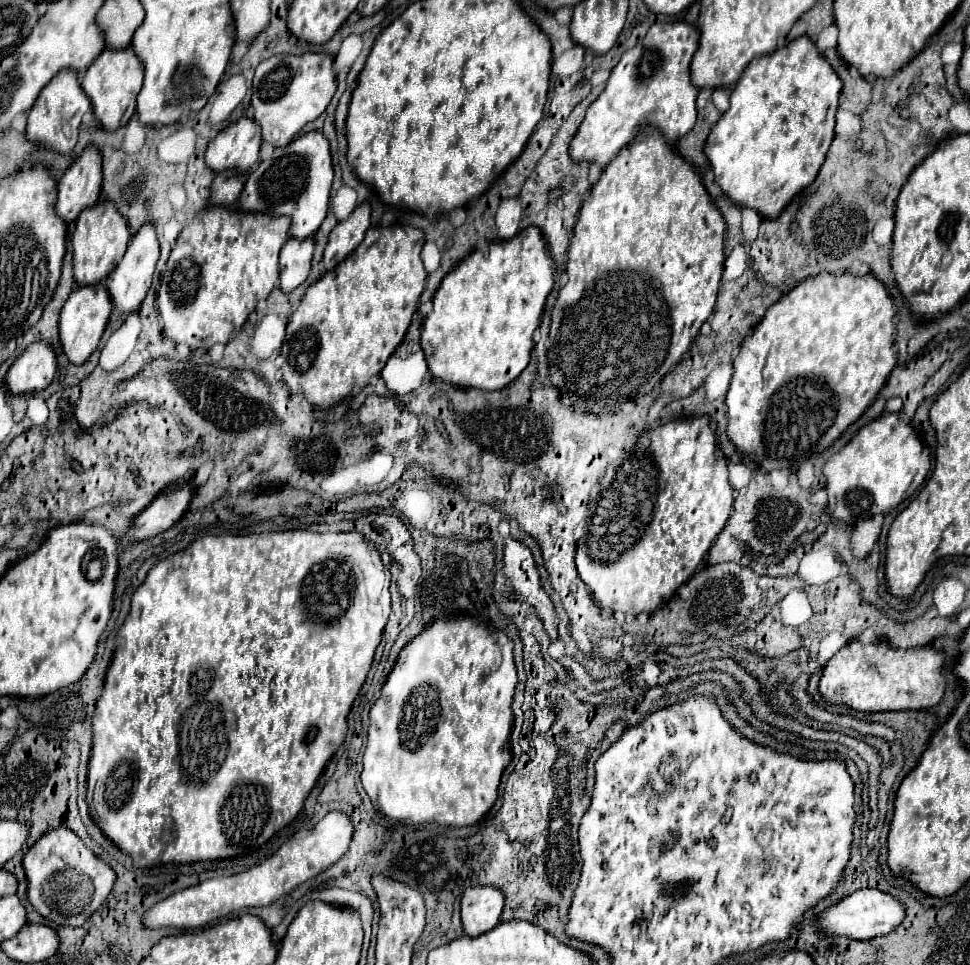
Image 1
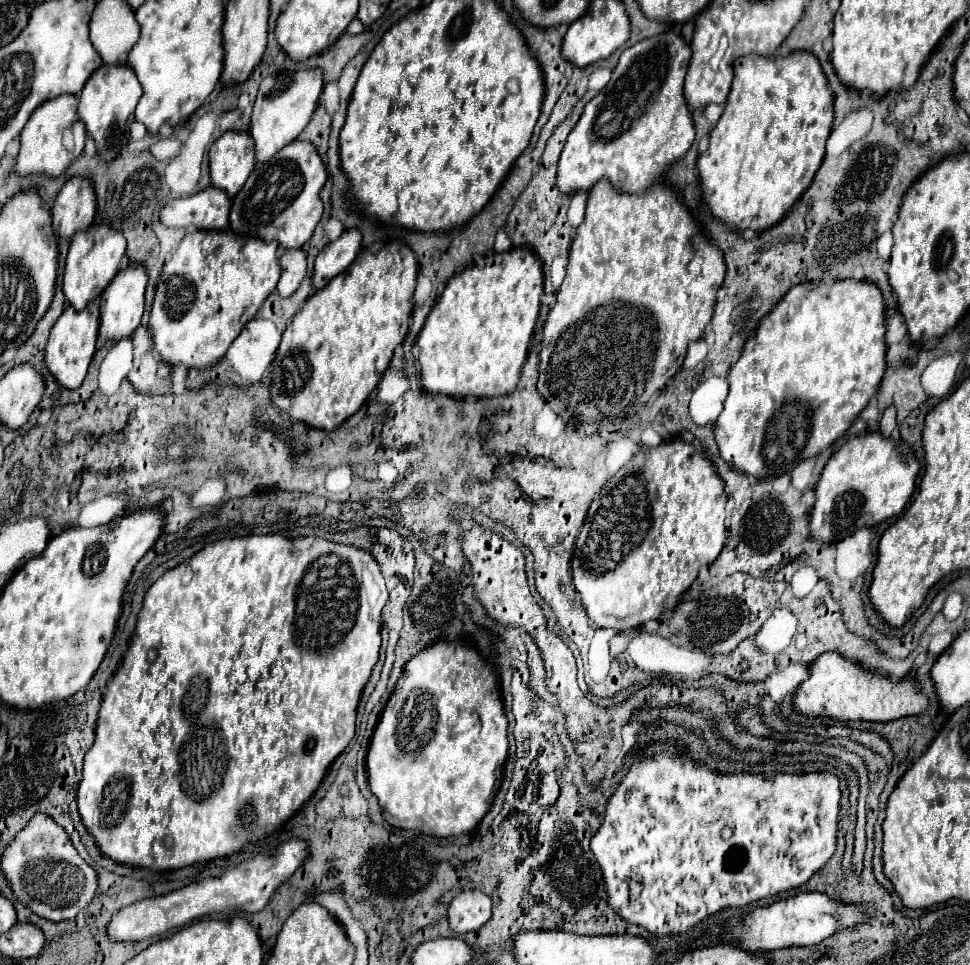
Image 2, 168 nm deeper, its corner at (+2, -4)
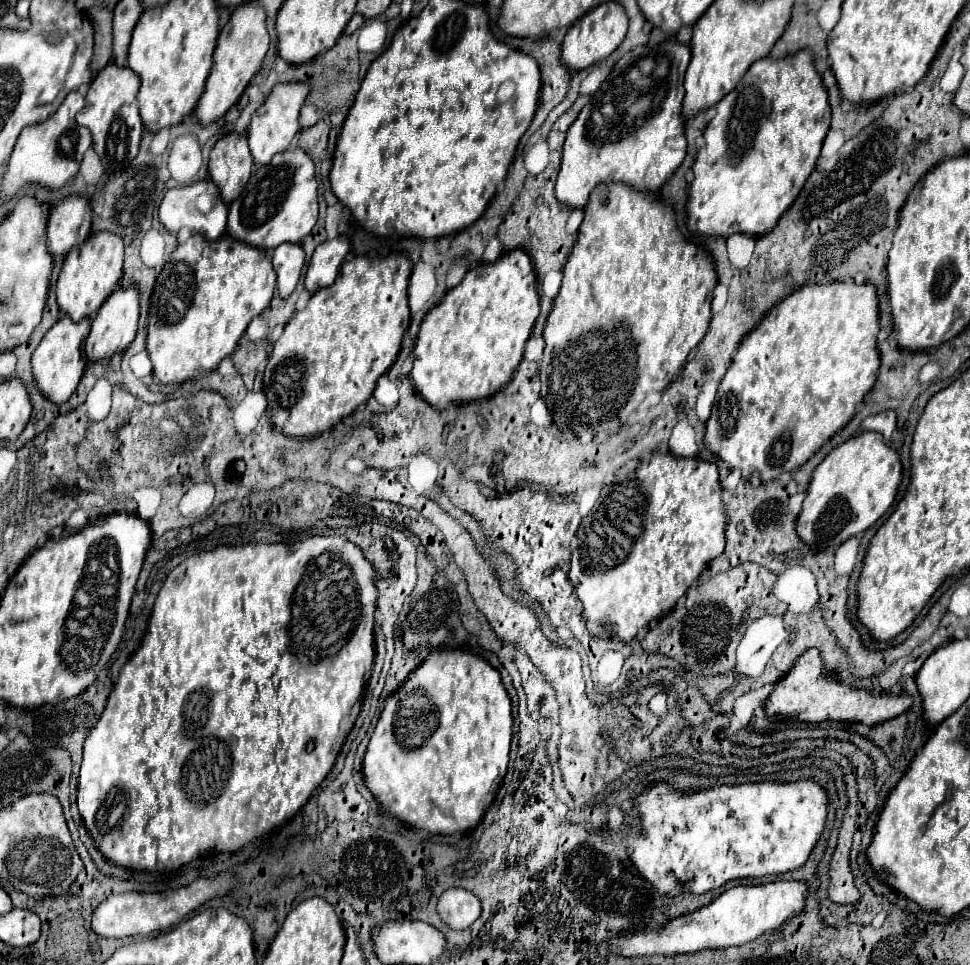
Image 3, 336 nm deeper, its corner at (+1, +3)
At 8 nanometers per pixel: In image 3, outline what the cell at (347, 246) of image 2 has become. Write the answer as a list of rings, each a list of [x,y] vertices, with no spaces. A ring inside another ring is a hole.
[[[336,237],[332,241],[324,241],[312,255],[306,277],[304,277],[304,287],[308,293],[316,293],[322,287],[332,285],[336,279],[340,265],[350,251],[350,243],[342,237]]]

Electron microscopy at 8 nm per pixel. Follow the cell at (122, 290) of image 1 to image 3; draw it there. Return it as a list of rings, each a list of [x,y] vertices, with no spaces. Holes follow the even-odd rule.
[[[128,287],[128,289],[118,289],[114,291],[104,305],[98,309],[96,317],[92,319],[92,329],[88,333],[86,339],[86,357],[90,361],[110,361],[114,355],[122,355],[128,345],[134,341],[136,337],[136,325],[138,325],[138,313],[140,313],[140,305],[138,305],[138,289]]]

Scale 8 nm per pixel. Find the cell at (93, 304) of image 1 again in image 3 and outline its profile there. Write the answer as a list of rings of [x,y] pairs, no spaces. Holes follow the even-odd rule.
[[[62,315],[58,323],[44,335],[42,343],[32,355],[32,373],[36,377],[36,387],[44,397],[48,397],[56,405],[66,403],[70,393],[74,393],[74,389],[80,383],[80,377],[88,361],[84,353],[84,341],[88,337],[88,331],[90,331],[90,319],[74,323],[68,315]]]

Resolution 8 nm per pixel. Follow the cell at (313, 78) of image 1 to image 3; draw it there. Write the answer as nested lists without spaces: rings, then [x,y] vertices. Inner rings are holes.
[[[282,83],[272,89],[272,93],[266,97],[264,105],[258,107],[258,111],[252,115],[252,123],[248,127],[246,139],[250,145],[250,153],[254,157],[256,165],[268,165],[268,161],[276,155],[282,153],[290,147],[292,139],[300,131],[298,115],[300,107],[304,105],[304,99],[308,95],[308,85],[304,83]]]

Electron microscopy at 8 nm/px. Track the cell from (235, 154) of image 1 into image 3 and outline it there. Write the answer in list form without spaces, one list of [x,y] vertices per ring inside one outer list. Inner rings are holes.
[[[230,133],[222,137],[210,151],[208,173],[218,185],[222,201],[230,205],[244,189],[250,179],[254,159],[248,149],[248,141],[240,133]]]

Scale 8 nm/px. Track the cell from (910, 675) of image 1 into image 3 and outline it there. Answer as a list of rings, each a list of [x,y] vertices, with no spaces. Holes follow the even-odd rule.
[[[808,649],[804,651],[798,661],[792,665],[792,669],[774,685],[772,693],[766,699],[766,715],[774,717],[774,715],[782,715],[782,717],[790,717],[796,721],[806,721],[806,723],[820,723],[820,721],[856,721],[856,723],[864,723],[864,725],[878,725],[880,721],[888,721],[892,717],[898,717],[900,713],[904,713],[910,705],[912,705],[912,697],[900,693],[900,695],[886,695],[886,693],[868,693],[862,689],[852,689],[846,685],[840,685],[838,681],[826,677],[820,679],[822,675],[822,659],[820,653],[816,649]]]

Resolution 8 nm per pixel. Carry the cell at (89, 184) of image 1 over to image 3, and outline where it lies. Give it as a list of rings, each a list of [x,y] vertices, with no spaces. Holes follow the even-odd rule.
[[[66,197],[48,217],[48,251],[52,257],[64,257],[76,245],[90,237],[92,209],[84,197]]]

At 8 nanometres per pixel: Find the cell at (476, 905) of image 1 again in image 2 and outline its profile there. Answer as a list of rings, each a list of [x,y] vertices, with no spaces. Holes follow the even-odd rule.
[[[479,890],[461,892],[449,906],[449,926],[457,934],[467,934],[479,930],[489,922],[493,914],[491,898]]]

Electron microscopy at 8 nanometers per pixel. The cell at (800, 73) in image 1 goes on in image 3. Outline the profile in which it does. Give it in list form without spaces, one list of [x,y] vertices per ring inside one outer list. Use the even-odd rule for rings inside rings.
[[[798,51],[784,59],[760,59],[756,61],[742,83],[736,85],[718,105],[716,117],[704,129],[704,147],[694,161],[694,181],[688,189],[686,223],[690,231],[700,235],[730,237],[736,233],[760,237],[770,233],[780,215],[794,203],[808,175],[816,167],[820,147],[830,129],[830,105],[828,93],[822,85],[818,71],[814,69],[814,57],[810,51]]]

